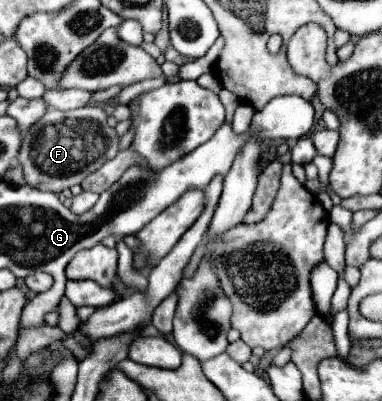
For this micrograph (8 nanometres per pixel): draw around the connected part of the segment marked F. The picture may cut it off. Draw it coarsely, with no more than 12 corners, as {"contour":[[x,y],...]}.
{"contour":[[102,106],[48,110],[24,134],[28,186],[60,194],[118,154]]}

